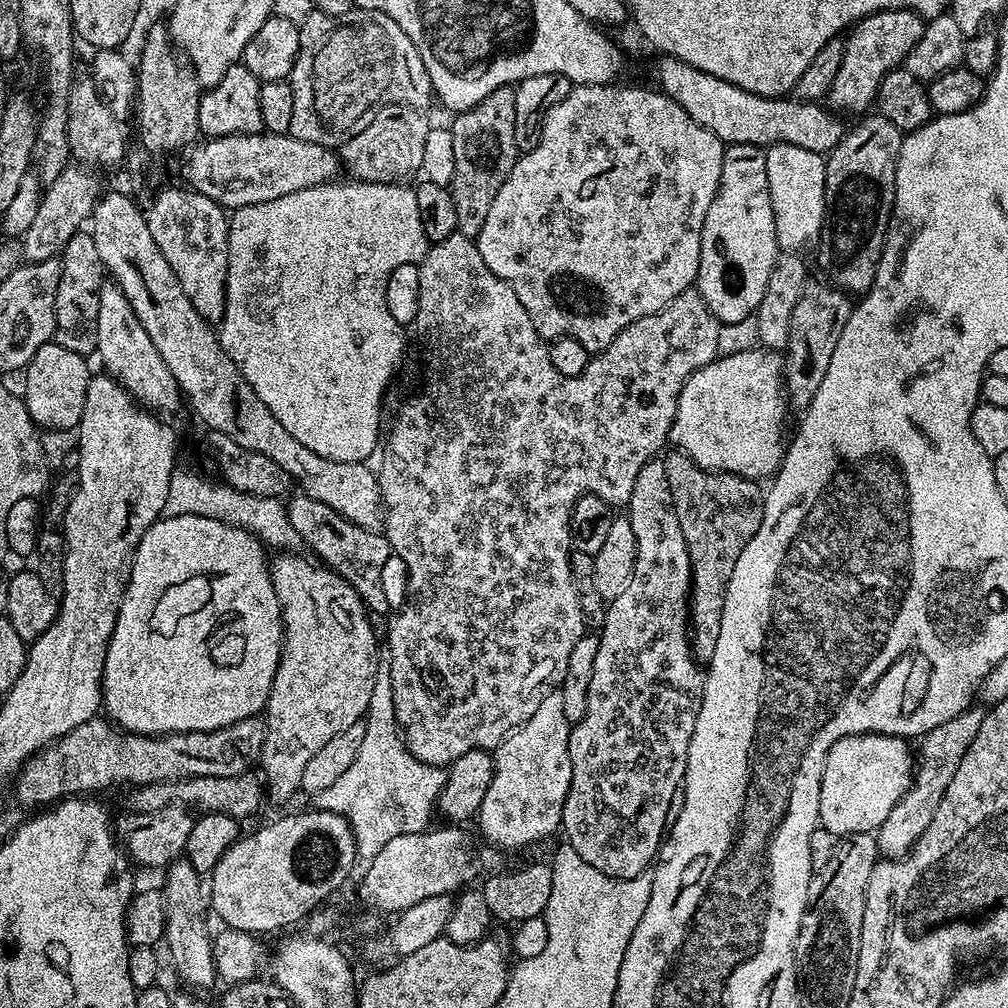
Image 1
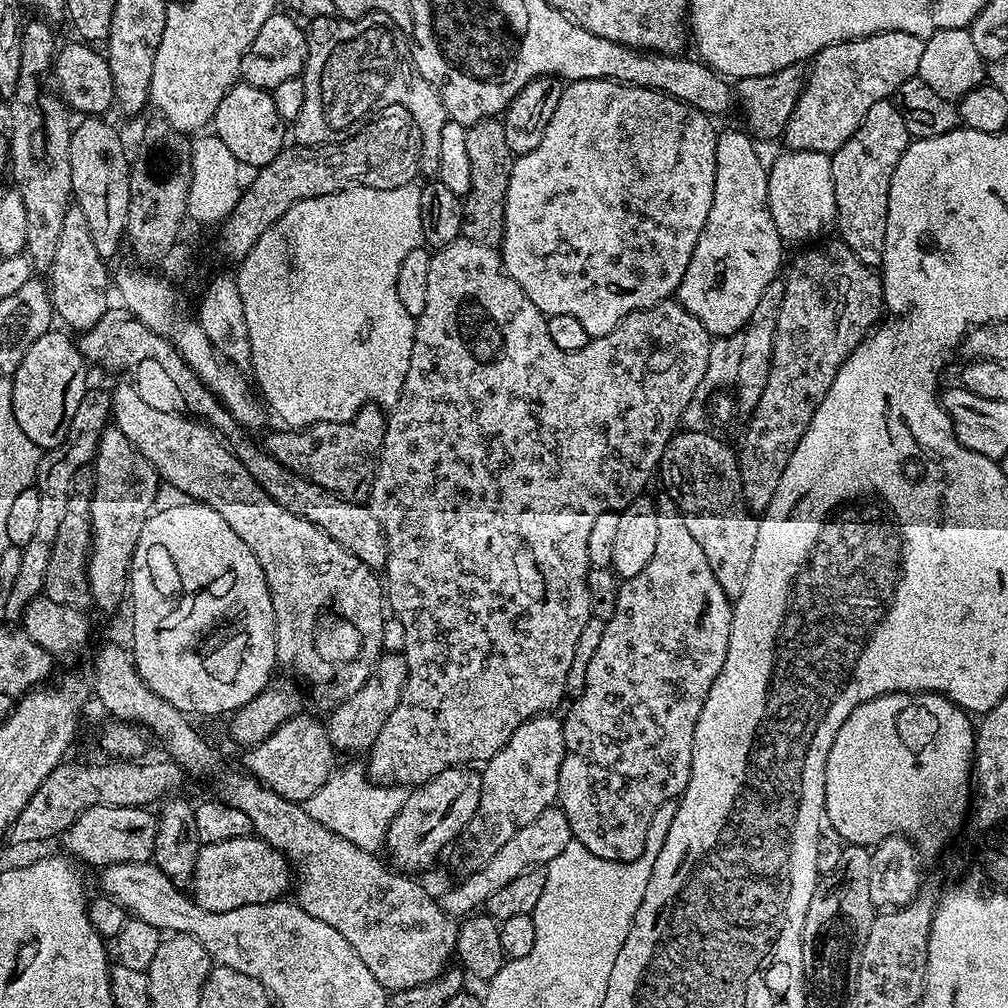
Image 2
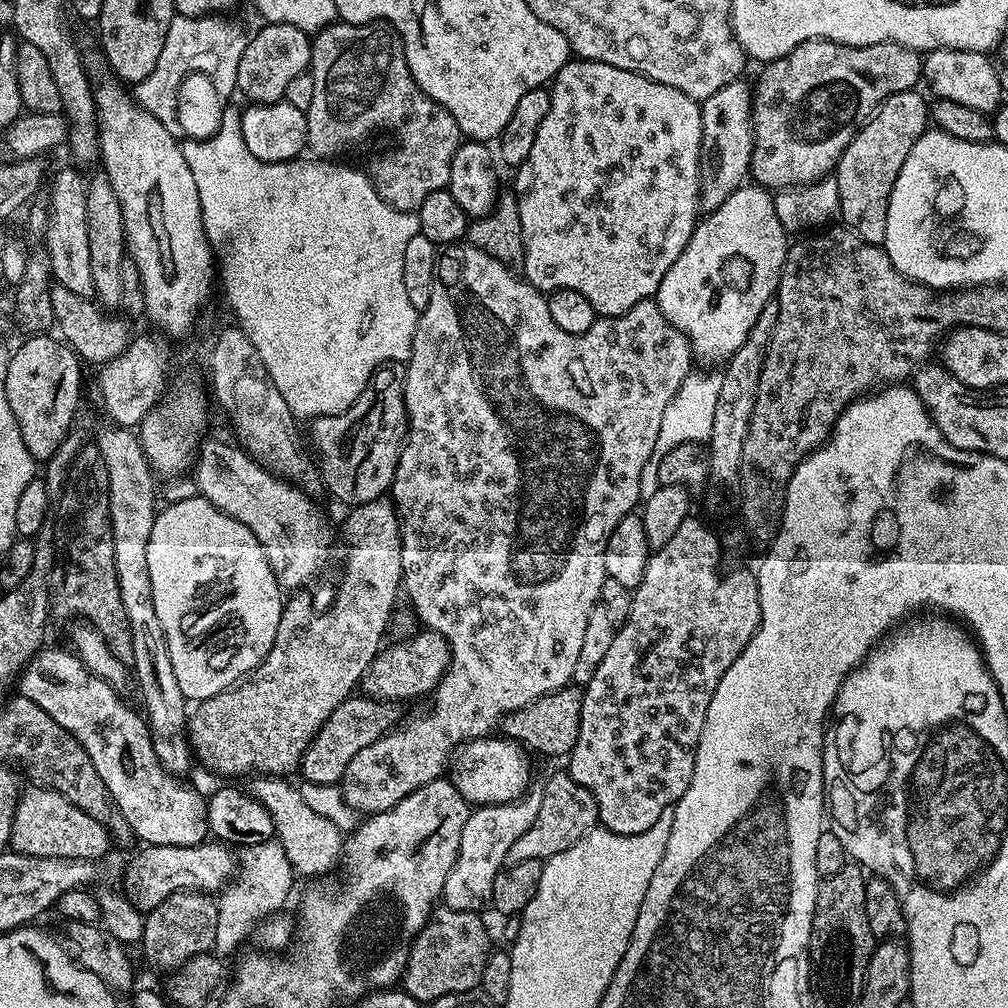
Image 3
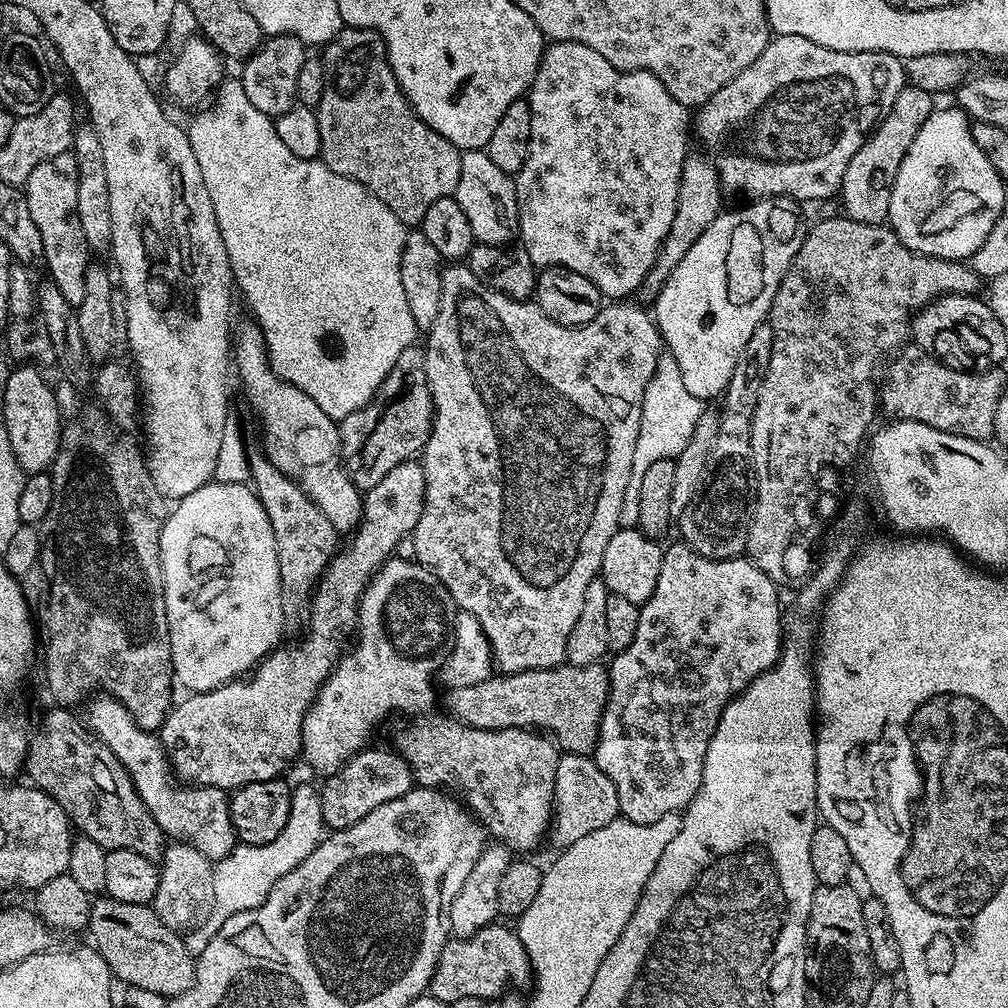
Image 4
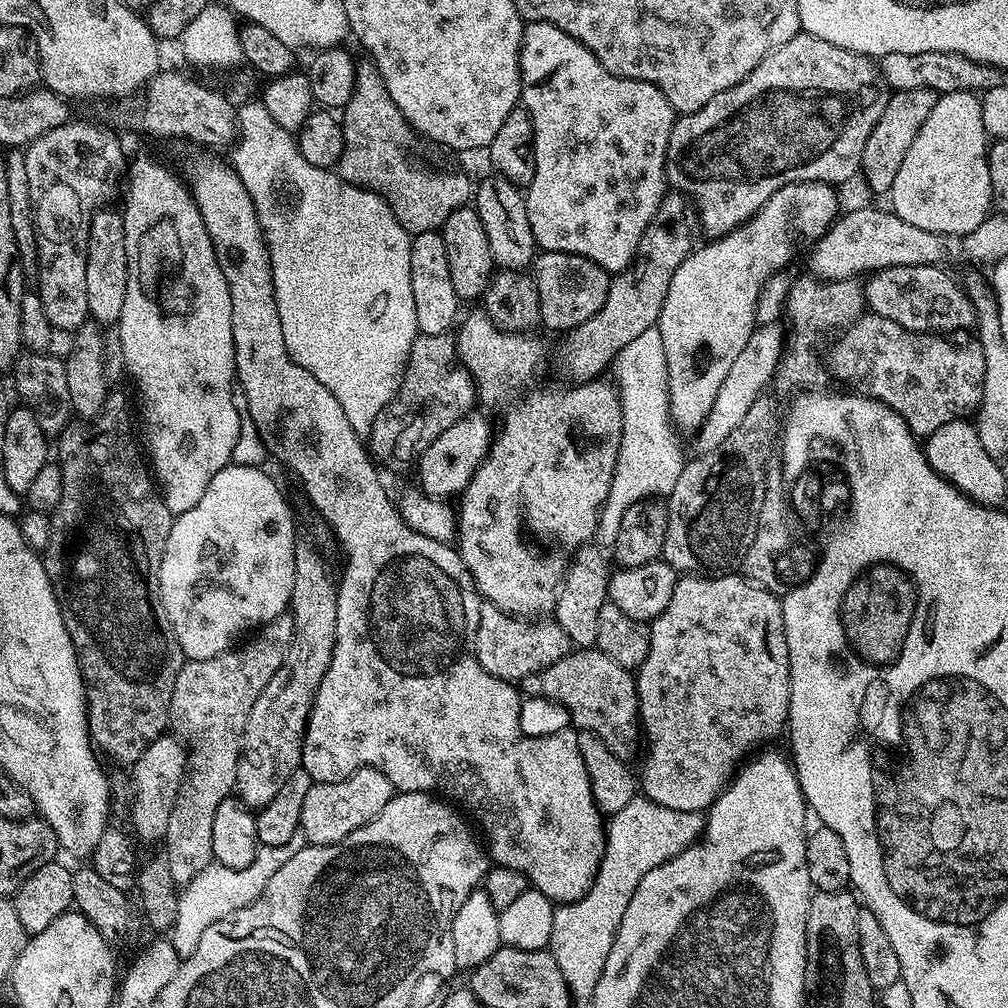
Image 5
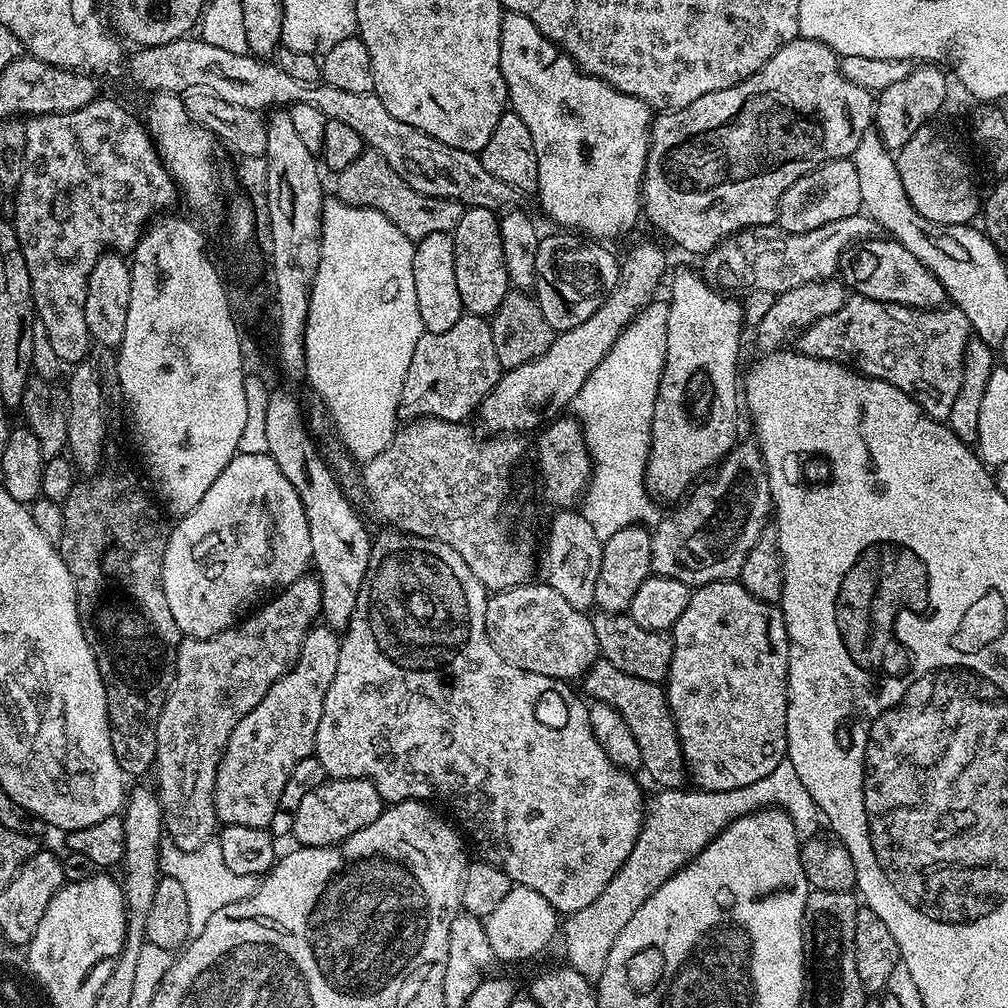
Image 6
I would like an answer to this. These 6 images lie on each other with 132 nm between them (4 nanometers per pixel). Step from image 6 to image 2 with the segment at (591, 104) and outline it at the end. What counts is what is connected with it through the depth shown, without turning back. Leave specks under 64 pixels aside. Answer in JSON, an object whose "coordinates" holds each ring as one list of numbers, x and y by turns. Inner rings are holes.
{"coordinates":[[590,78,573,80,561,87,558,106,554,106,554,114,550,114,550,122,546,122,542,142,525,156,517,156,512,161,510,186,506,190,504,203,504,236,498,245,500,259,503,260,510,278,514,278,518,286,522,286,526,298,530,298,530,302,534,302,540,312,547,317,570,314,570,318,578,318,578,322,582,322,586,334,591,338,610,334,610,330,614,330,614,326,618,326,622,318,643,308,661,304,679,289,686,274,686,266,690,266,694,246,698,246,702,226,706,226,710,202,714,198,718,128,712,124,715,124,713,117,699,112,694,106,676,100,665,92,640,88,637,84]]}

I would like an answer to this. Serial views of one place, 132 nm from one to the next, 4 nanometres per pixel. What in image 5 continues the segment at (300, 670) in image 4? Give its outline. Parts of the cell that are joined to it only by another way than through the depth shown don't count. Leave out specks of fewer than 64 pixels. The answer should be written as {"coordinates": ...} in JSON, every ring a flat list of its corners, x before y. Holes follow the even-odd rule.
{"coordinates":[[473,410,458,422,454,422,454,426,442,430,442,434,438,434,438,438,434,438,434,442,430,442,427,450,419,456,420,484,418,488,424,495,433,498,448,498,448,495,454,492,459,493,468,484,480,461,488,455,494,428,491,428,487,418,479,416,478,412],[165,734,159,736,154,742,150,742,150,746,146,746,146,750,142,754,142,758,138,758,138,762,131,765,132,772,132,828,136,831,135,839,137,841,145,840,146,843,152,844,163,841,166,834,166,826,170,818,170,810,174,810,174,802,176,796,180,792,180,787,184,781,184,773,188,767,188,754,185,745,181,743,175,735]]}

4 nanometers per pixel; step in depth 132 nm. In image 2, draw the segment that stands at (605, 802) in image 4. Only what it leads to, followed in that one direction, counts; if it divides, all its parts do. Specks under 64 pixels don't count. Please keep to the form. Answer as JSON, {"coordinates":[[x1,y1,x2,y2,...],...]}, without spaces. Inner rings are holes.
{"coordinates":[[558,806,542,810,542,814,538,814,538,818,530,822,530,826,522,826,522,830,518,830,518,834,514,834,514,838,510,838,510,842,506,842,506,846,502,846,502,850,498,850,498,854,494,854,494,858,490,858,486,866,482,866,482,870,463,877,459,881,461,884,450,889,445,896,441,895,440,907,444,909,446,915,453,918,473,915,479,909,476,908,479,904,480,907,487,905,488,899,497,890,502,890,502,886,514,882,518,874,526,874,530,869,546,866,554,858,558,858,558,854,562,854,562,850,566,850,566,846,571,841,570,822,564,811]]}

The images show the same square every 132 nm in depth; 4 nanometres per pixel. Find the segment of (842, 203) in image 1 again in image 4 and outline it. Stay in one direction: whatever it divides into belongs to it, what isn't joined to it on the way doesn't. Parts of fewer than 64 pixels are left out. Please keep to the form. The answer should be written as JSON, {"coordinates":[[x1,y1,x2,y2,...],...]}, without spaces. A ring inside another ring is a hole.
{"coordinates":[[905,86,894,98,894,106,886,113,883,120,872,129,863,146,850,158,850,166,846,166,846,174,842,178,839,199,844,199,843,215,849,220,866,222,867,224,884,224,890,210,890,194,894,182,898,178,898,166,902,166,902,158,910,150,918,130,922,130,922,122,930,118,934,110,933,93]]}

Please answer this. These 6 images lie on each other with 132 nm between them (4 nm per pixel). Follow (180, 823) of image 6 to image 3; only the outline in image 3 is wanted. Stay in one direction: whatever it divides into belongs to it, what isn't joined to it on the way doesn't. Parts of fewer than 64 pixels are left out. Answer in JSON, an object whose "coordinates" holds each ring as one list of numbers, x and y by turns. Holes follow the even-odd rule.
{"coordinates":[[175,892,144,917,144,956,156,968,175,970,190,958,211,953,218,934,219,903,207,892]]}

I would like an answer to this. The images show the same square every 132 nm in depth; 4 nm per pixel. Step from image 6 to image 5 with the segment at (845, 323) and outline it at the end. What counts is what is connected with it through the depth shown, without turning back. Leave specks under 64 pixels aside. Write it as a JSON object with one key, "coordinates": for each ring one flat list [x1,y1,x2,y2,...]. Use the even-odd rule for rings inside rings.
{"coordinates":[[875,314,859,316,836,339,833,360,826,364,827,371,831,375,833,372,842,383,849,384,844,386,853,393,880,400,890,406,907,422,917,437,927,438,950,422,971,417,980,407,982,386,986,378,986,358,982,358,979,346,963,348,952,341,955,339,944,334,911,332,906,330,906,326,898,326,898,322,890,322,890,318]]}

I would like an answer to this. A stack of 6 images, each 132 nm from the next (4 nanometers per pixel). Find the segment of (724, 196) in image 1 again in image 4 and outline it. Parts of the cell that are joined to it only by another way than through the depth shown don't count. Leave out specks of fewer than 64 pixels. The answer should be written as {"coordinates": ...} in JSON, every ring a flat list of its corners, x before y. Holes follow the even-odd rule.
{"coordinates":[[760,198,748,202,745,208,721,211,720,216,710,222,706,234,690,246,686,258,674,266,670,278,655,298,654,319,663,347,667,355,678,362,686,390,701,402,709,402,715,396,716,399,723,397,734,374,734,366,742,350,746,350,746,342,750,342,750,334,769,319,774,294,778,294,778,286,806,235,806,224,795,216,795,207,797,205,788,198]]}

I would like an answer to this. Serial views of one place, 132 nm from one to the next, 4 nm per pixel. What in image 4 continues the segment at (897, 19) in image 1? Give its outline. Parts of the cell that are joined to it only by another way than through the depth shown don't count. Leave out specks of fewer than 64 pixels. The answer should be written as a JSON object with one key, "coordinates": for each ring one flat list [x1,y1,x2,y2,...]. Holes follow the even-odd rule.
{"coordinates":[[798,34,773,35,769,39,766,50,762,50,762,54,758,54,758,58,754,58,754,62,750,66,746,66,746,70,742,70,742,74,738,74,738,78,726,82,726,86,722,86,722,90,718,90,718,94,714,94,714,98,710,98,706,103,699,105,698,111,694,116,694,136,695,139,696,136,700,139,701,146,705,148,701,149,706,153,708,159,711,160,712,165,716,168,716,173,720,176,720,187,724,189,729,197,736,196,739,192,745,192,748,198,791,198,796,202,801,202,800,200,828,200,831,196,835,197,839,193,842,186,842,178,846,174,846,166,850,166,850,158,854,158,854,154,858,154,858,150,863,146,864,141,868,139,872,129,883,120,886,113,890,110,890,106,894,106,894,98,898,98,898,94,905,86,904,60,889,52,843,52,842,50,830,50,826,46,818,46,818,42,810,42,810,38,802,38]]}

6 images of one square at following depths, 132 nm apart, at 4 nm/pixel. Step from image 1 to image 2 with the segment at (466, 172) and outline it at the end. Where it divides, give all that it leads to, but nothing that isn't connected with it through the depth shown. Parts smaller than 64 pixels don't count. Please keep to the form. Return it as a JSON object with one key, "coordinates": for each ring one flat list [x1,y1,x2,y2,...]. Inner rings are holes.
{"coordinates":[[503,119,480,120,467,125,466,154,470,157,470,190,462,197,461,237,479,244,499,245,504,236,504,203,510,186,510,170,514,159,510,146,506,146]]}

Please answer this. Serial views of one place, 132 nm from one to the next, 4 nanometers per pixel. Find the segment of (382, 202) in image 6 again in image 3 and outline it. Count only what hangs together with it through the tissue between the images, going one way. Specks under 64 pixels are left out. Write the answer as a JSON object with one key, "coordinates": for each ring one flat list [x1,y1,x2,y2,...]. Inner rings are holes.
{"coordinates":[[374,20,370,24,345,24,343,22,333,22,321,28,319,32,311,37,312,42,312,62,310,71,314,78,314,98,310,101,308,107,308,148,311,155,316,158,336,158,339,152,344,152,347,148,355,146,359,140,367,138,371,132,376,132,379,128,389,128,396,135,396,145,389,152,384,152,370,167,370,175,372,184,378,190,378,194,390,206,394,206,394,210,402,210,403,212,419,213,422,202,426,202,426,198,430,198,430,194,445,191,450,182,450,162,454,158,457,149,462,143,462,133,460,128,454,122,454,118,448,111,438,102,434,102,424,93,418,86,418,82,410,74,410,66,406,62,406,54,404,53,404,43,400,41,400,36,391,24,383,20]]}

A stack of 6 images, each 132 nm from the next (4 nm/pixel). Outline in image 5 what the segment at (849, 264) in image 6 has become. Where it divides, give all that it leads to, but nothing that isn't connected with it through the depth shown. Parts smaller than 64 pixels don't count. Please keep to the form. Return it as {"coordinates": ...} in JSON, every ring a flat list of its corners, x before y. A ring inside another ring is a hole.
{"coordinates":[[927,264,926,266,890,266,879,269,863,281,864,297,869,309,882,318,890,318,890,322,898,322,898,326,906,326,911,332,930,332,933,334,956,334,964,332,976,324,976,311,972,299,968,296,965,285,959,284,943,267]]}

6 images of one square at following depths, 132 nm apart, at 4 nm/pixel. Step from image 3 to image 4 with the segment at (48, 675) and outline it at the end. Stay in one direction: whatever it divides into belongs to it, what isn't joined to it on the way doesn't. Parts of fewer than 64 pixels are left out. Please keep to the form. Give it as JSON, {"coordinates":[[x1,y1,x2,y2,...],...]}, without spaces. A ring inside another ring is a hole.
{"coordinates":[[96,694,87,701,87,704,88,729,116,755,118,762,122,762,146,810,150,810,154,822,158,822,165,837,176,842,193,844,213,862,229,856,238,843,234,822,230,818,229,793,223,788,185,786,177,782,170,771,159,735,136,725,130,710,126,710,126,706,122,706,113,696]]}

